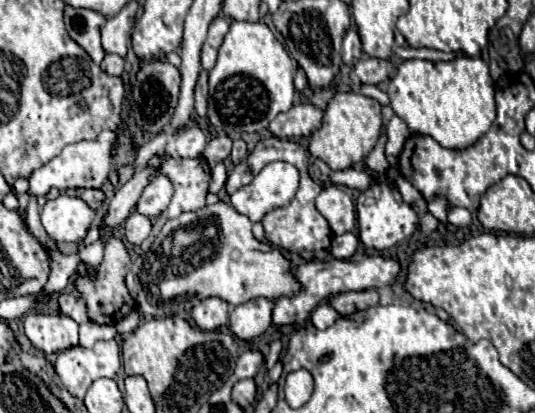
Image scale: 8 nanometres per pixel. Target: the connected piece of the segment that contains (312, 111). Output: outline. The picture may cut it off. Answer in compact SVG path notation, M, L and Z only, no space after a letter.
M294 105L288 113L278 115L270 123L270 131L276 137L310 137L320 129L324 109L316 105Z

